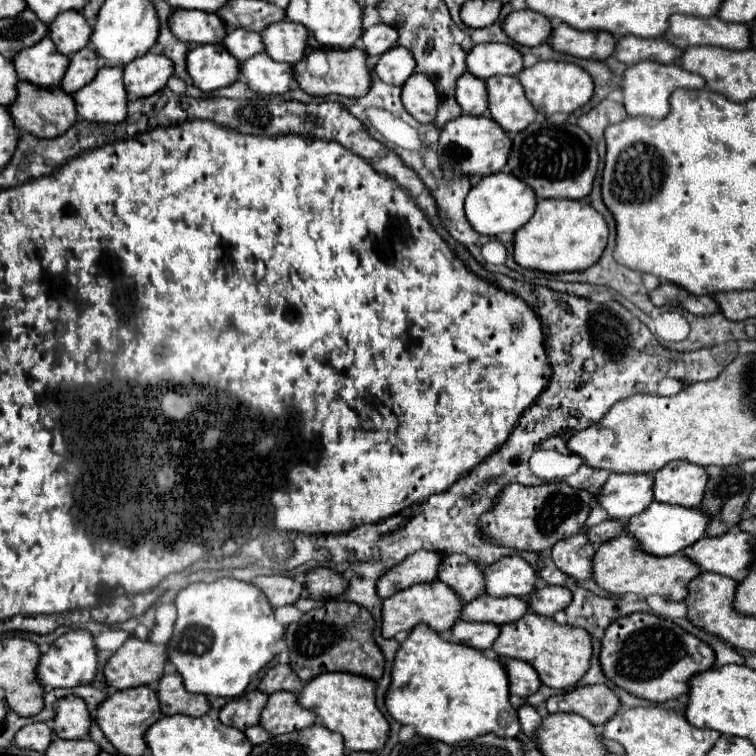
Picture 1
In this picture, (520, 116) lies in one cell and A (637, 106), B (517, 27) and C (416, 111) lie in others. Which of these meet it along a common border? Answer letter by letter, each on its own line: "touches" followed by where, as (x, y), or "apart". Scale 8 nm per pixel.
A: apart
B: apart
C: apart

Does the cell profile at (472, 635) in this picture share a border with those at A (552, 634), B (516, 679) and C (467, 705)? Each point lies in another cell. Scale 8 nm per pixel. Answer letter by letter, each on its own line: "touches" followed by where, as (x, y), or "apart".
A: touches (497, 637)
B: apart
C: touches (464, 643)

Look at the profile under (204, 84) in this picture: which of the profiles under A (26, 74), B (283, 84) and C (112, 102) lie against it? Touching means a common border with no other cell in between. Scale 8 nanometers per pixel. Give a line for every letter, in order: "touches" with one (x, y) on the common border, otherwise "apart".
A: apart
B: touches (239, 70)
C: apart

